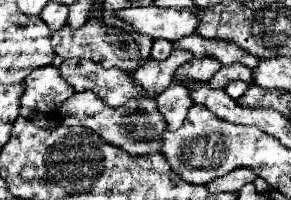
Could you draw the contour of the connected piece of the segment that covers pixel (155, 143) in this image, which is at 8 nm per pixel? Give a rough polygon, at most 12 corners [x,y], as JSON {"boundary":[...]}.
{"boundary":[[94,92],[60,108],[132,156],[160,152],[166,124],[154,98],[110,108]]}

